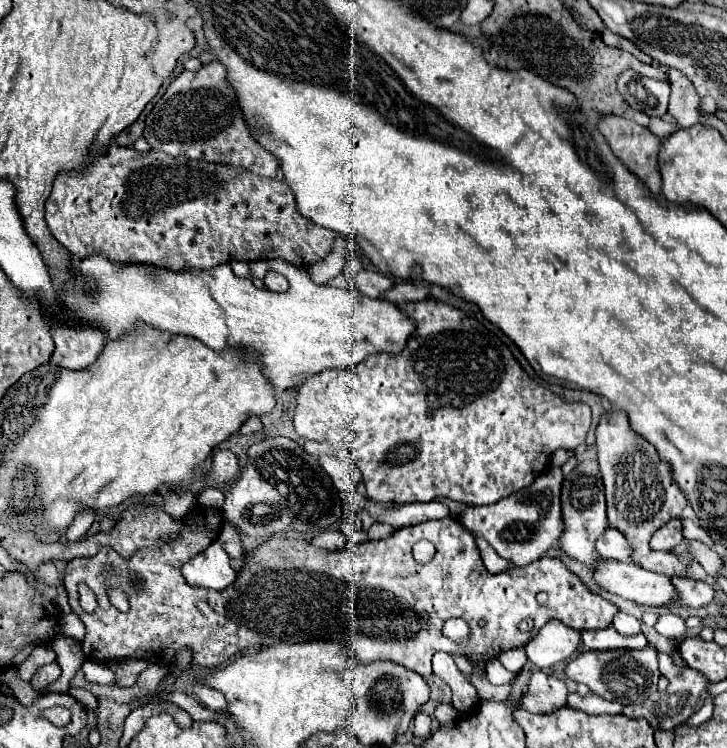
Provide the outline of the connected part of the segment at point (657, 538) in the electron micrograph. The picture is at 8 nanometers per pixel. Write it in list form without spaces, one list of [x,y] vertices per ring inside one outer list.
[[[670,520],[666,522],[660,530],[656,530],[656,534],[650,540],[652,550],[672,550],[676,548],[680,542],[684,540],[682,534],[682,520]]]

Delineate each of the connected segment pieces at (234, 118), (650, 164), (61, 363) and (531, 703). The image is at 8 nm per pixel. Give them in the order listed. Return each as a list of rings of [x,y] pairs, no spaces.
[[[218,60],[202,66],[198,72],[184,70],[168,86],[166,94],[154,104],[146,118],[144,138],[152,150],[162,150],[170,156],[234,164],[266,178],[276,178],[280,170],[276,156],[254,140],[242,108],[238,106],[236,92],[228,82],[228,72]]]
[[[606,114],[598,120],[598,132],[606,138],[608,146],[612,148],[614,156],[618,160],[624,162],[624,166],[636,174],[648,188],[652,194],[658,194],[660,192],[660,174],[656,170],[656,154],[658,154],[658,148],[660,148],[660,138],[656,138],[654,134],[650,134],[644,126],[638,126],[636,122],[632,120],[624,120],[616,114]]]
[[[58,326],[52,332],[52,340],[56,348],[50,356],[50,364],[66,370],[88,370],[106,346],[104,334],[92,328],[64,330],[64,326]]]
[[[538,670],[528,682],[520,708],[532,714],[550,714],[566,706],[566,696],[568,690],[562,680]]]

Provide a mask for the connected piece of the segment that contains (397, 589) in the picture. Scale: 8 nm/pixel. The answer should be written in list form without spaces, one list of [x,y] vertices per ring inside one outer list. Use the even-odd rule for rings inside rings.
[[[198,508],[190,520],[182,520],[184,532],[172,544],[140,550],[130,560],[124,560],[110,548],[102,548],[94,558],[74,558],[68,562],[64,588],[72,612],[86,624],[82,650],[88,660],[108,664],[140,658],[170,666],[174,656],[180,654],[180,648],[188,648],[192,652],[192,666],[212,670],[254,646],[332,640],[346,642],[352,656],[362,664],[390,660],[428,680],[436,652],[488,662],[504,650],[526,646],[552,618],[576,630],[600,630],[610,626],[618,612],[616,606],[594,596],[556,558],[540,558],[522,568],[510,566],[506,572],[492,576],[482,564],[472,534],[460,530],[454,518],[406,526],[396,530],[392,538],[368,540],[334,552],[306,540],[290,540],[290,550],[286,548],[286,558],[290,560],[274,554],[280,550],[284,538],[270,538],[266,542],[276,542],[272,552],[266,550],[264,556],[256,558],[252,550],[232,586],[222,592],[192,588],[184,582],[182,564],[216,538],[220,522],[220,512]],[[418,540],[430,540],[436,546],[434,560],[424,566],[412,558],[412,546]],[[106,566],[114,566],[120,574],[122,588],[130,600],[126,614],[108,602],[102,578]],[[126,574],[140,578],[126,578]],[[80,582],[88,584],[96,594],[98,610],[94,614],[86,614],[78,604]],[[538,592],[548,592],[546,606],[536,602]],[[452,616],[464,618],[472,630],[466,646],[452,646],[442,634],[444,622]],[[526,616],[534,618],[534,630],[524,634],[518,630],[518,624]],[[480,618],[488,620],[486,628],[478,626]]]

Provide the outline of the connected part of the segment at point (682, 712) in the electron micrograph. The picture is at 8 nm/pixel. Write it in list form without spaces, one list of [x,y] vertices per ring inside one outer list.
[[[658,652],[658,664],[660,664],[662,674],[668,676],[668,680],[670,680],[666,692],[662,692],[662,698],[648,698],[642,704],[630,704],[630,706],[624,708],[624,714],[628,718],[642,716],[650,722],[652,728],[658,726],[658,728],[664,728],[664,730],[672,730],[704,706],[706,696],[708,696],[708,688],[710,688],[710,680],[704,674],[700,674],[698,670],[678,668],[674,664],[674,660],[670,658],[670,654],[666,654],[666,652]]]

